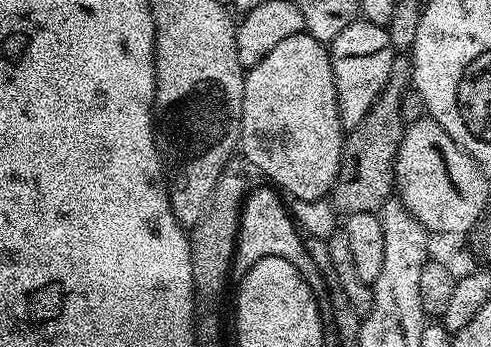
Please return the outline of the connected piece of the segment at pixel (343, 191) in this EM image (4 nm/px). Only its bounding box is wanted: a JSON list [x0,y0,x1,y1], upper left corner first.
[330,83,406,214]

